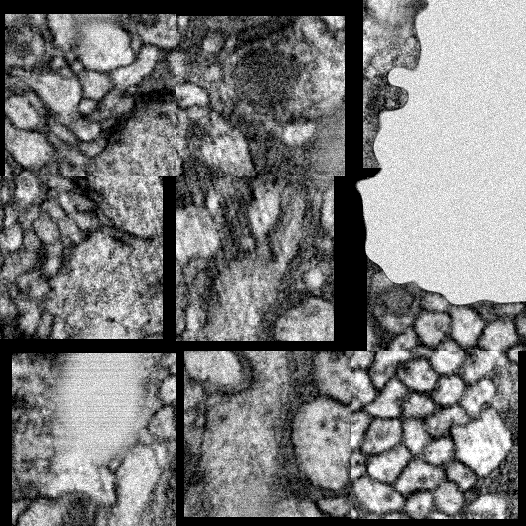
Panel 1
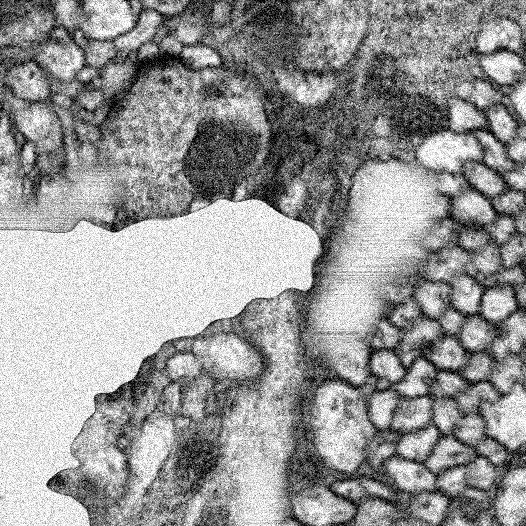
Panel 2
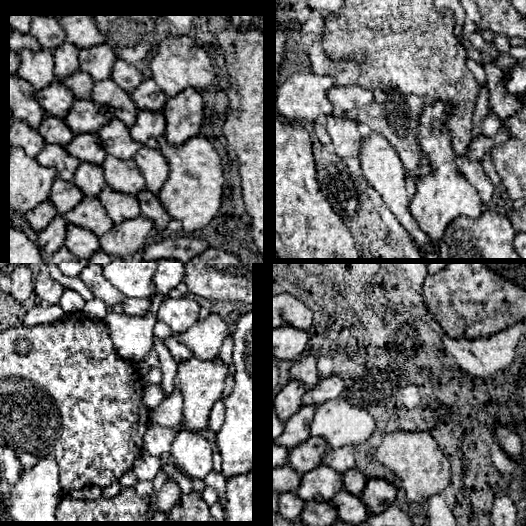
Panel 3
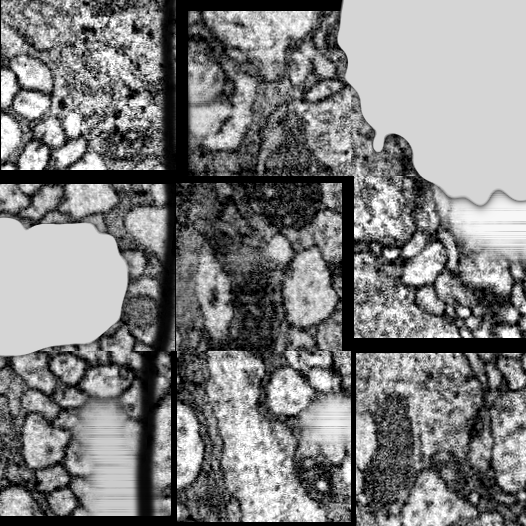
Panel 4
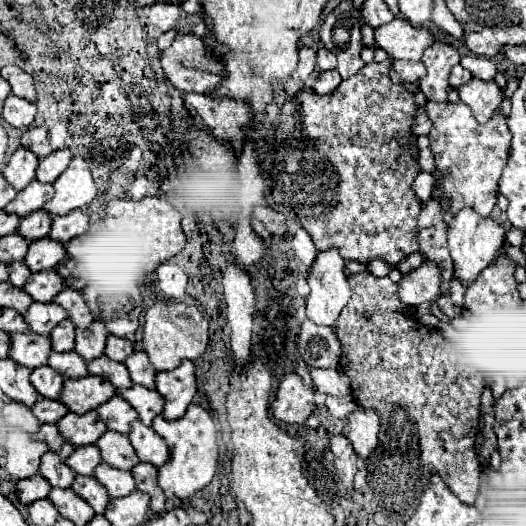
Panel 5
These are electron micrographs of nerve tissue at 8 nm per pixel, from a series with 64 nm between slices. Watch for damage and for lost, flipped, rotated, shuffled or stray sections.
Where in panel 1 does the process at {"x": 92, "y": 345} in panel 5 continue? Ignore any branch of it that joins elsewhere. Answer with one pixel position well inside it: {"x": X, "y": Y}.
{"x": 430, "y": 328}

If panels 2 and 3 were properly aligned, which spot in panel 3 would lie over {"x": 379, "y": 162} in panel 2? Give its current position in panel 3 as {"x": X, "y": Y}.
{"x": 415, "y": 432}

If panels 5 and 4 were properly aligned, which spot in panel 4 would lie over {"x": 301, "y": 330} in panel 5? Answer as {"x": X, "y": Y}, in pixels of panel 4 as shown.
{"x": 282, "y": 337}

